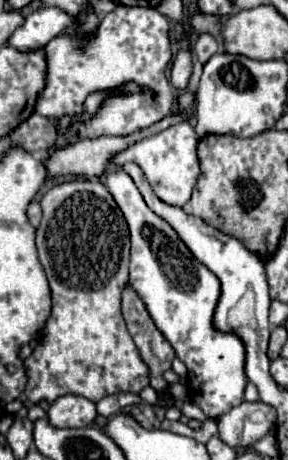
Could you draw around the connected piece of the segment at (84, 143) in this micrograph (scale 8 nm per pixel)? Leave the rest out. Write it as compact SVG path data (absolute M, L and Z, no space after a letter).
M186 92L184 96L180 96L180 98L178 98L178 106L180 106L180 110L184 110L184 112L186 112L186 116L182 116L182 114L168 116L168 118L164 118L164 120L160 120L160 122L156 122L154 126L150 126L150 128L146 128L146 130L142 130L142 132L134 132L132 136L126 136L126 138L118 138L118 136L78 138L78 142L68 144L66 148L60 148L60 150L56 150L56 152L52 152L52 154L50 154L50 158L48 158L48 162L46 162L48 174L50 174L50 176L80 174L80 176L86 176L86 178L100 176L100 174L106 170L106 166L110 164L110 158L112 158L116 152L120 152L120 150L128 148L130 144L134 144L134 142L138 142L138 140L142 140L142 138L146 138L146 136L150 136L150 134L154 134L154 132L166 130L168 126L172 126L174 122L180 122L182 118L188 118L188 116L190 116L190 110L192 110L192 104L194 104L194 94L192 94L192 92Z

